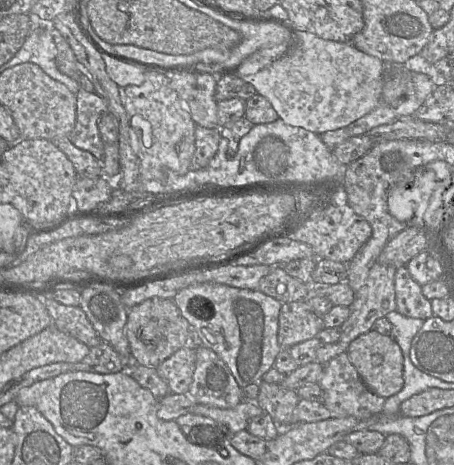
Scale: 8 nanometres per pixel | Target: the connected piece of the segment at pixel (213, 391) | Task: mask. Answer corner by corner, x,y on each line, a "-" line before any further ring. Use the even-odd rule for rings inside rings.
196,349
196,367
188,395
198,404
234,408
242,401
241,388
226,363
211,349

